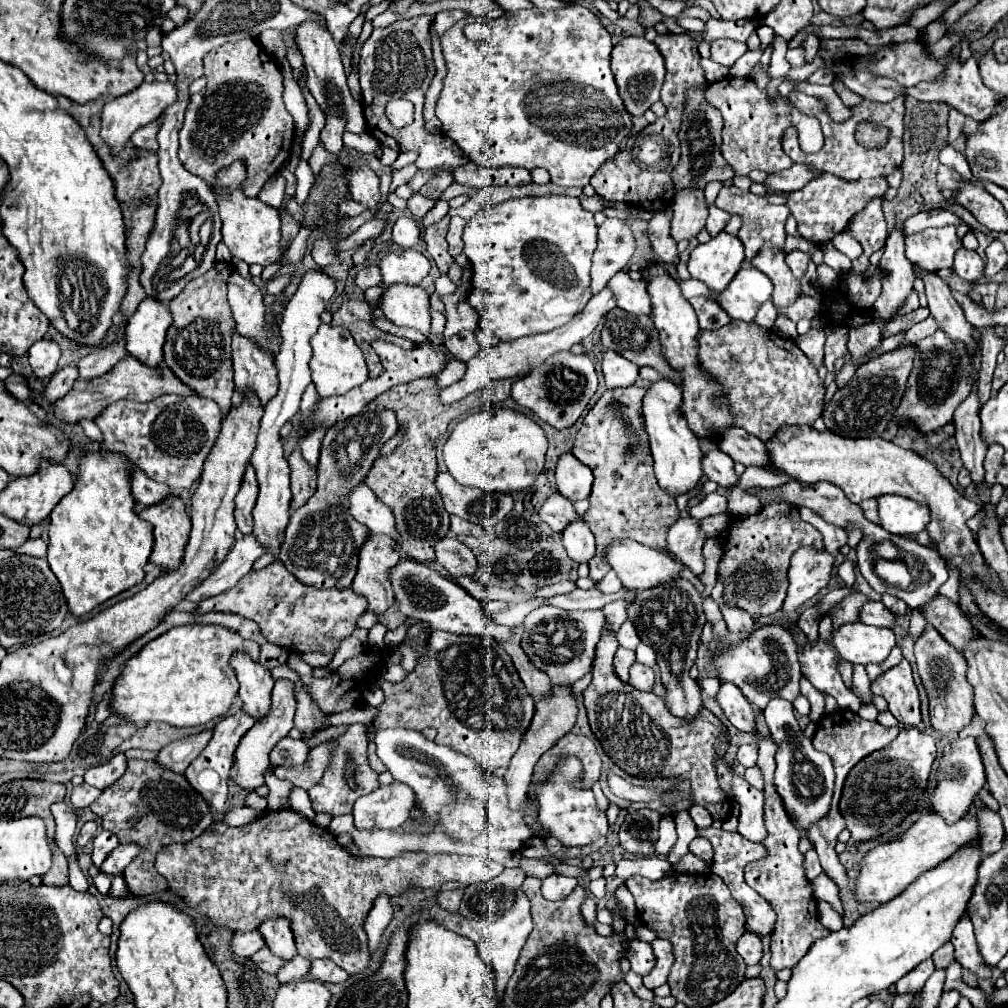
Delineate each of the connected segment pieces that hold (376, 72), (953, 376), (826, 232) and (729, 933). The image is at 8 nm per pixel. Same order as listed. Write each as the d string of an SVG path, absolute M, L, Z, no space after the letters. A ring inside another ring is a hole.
M419 15L411 19L401 19L391 23L389 27L377 27L373 29L371 37L363 43L359 53L359 77L361 77L361 93L363 93L363 111L367 119L367 133L375 137L381 145L391 147L399 153L403 151L419 151L419 157L415 165L419 169L435 169L435 167L449 167L457 169L459 165L465 165L469 157L461 151L457 143L445 137L433 137L423 129L423 103L425 103L425 91L431 85L431 79L435 75L435 63L431 55L431 35L429 27L433 23L431 15ZM389 97L405 97L415 103L415 121L413 127L395 129L391 121L385 115L385 105L389 103Z
M941 329L921 339L917 347L919 347L919 353L915 357L915 365L907 381L907 391L895 413L895 419L897 423L913 421L921 433L929 433L947 425L953 419L957 405L967 397L969 385L971 385L969 355L961 341L949 339Z
M820 175L801 191L791 191L789 195L783 195L783 197L787 199L785 205L789 207L791 215L797 221L797 229L799 229L801 237L813 245L821 245L821 243L833 239L837 233L841 233L845 229L847 221L855 213L859 213L871 197L881 197L885 191L887 191L885 179L857 179L857 183L841 183L841 179L837 179L833 175Z
M669 873L659 881L649 881L641 875L633 875L625 881L629 891L635 897L639 921L653 929L657 937L669 939L673 943L675 963L669 973L669 987L671 995L677 1001L683 1001L687 1007L705 1007L717 1003L731 995L733 989L745 979L745 961L737 955L737 939L745 933L745 915L743 907L729 895L729 887L723 883L721 877L703 873L703 875L687 875L687 873Z

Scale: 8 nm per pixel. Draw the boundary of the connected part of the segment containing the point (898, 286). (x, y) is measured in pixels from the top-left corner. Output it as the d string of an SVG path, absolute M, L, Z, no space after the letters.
M901 225L893 227L885 243L885 253L881 257L881 269L887 273L883 291L873 305L873 315L891 317L905 301L913 289L913 263L905 255L905 235L901 235Z

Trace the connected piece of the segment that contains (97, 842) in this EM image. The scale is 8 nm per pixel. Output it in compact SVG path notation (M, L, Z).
M101 831L93 839L93 863L95 863L95 867L99 867L107 859L109 851L113 851L117 845L119 845L119 839L113 837L111 831Z

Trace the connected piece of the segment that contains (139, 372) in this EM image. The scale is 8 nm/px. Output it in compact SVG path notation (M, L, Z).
M125 355L109 373L97 377L97 379L77 379L73 389L59 401L55 401L55 415L61 417L67 423L77 423L83 417L95 419L99 411L119 399L131 399L131 401L151 401L165 393L177 393L177 395L195 395L169 371L169 367L145 367L139 359L133 359L133 355Z

